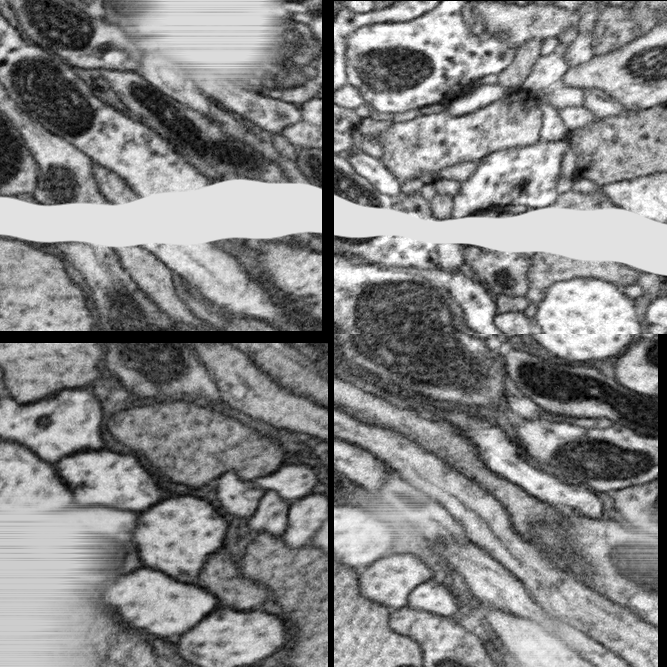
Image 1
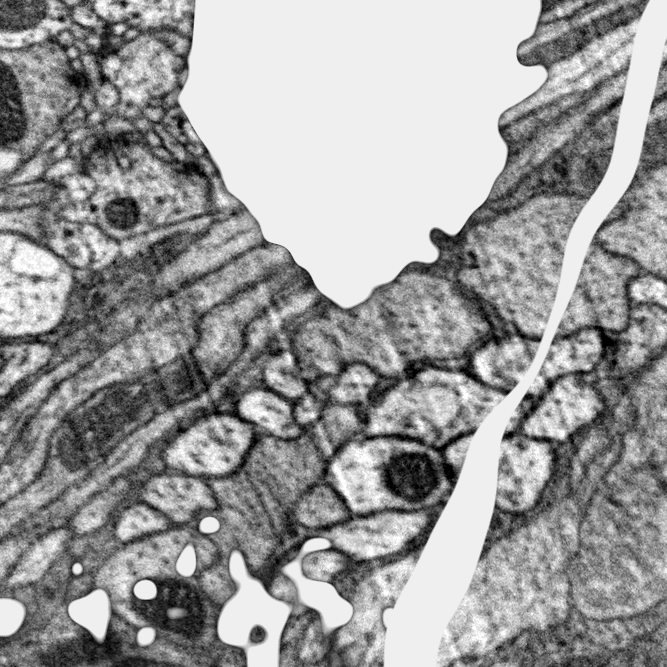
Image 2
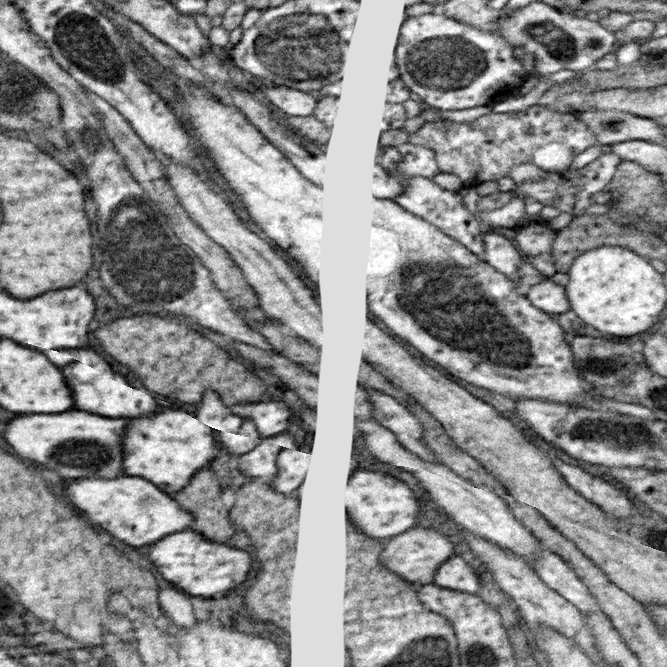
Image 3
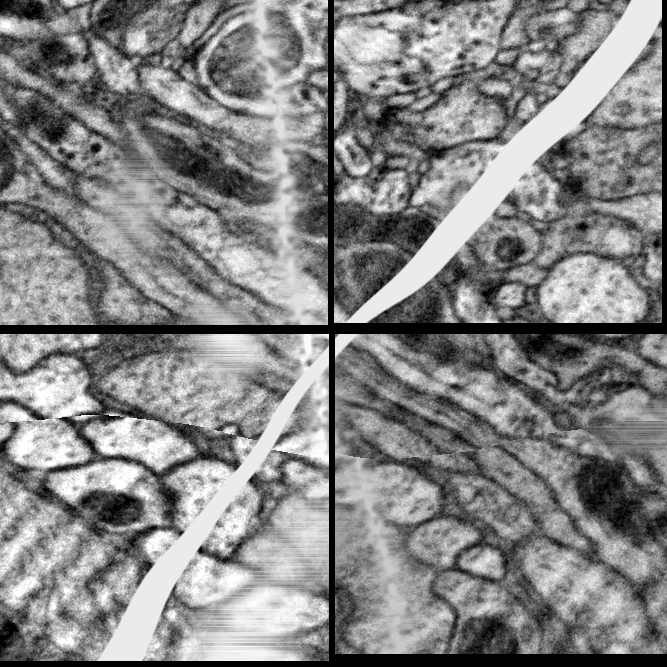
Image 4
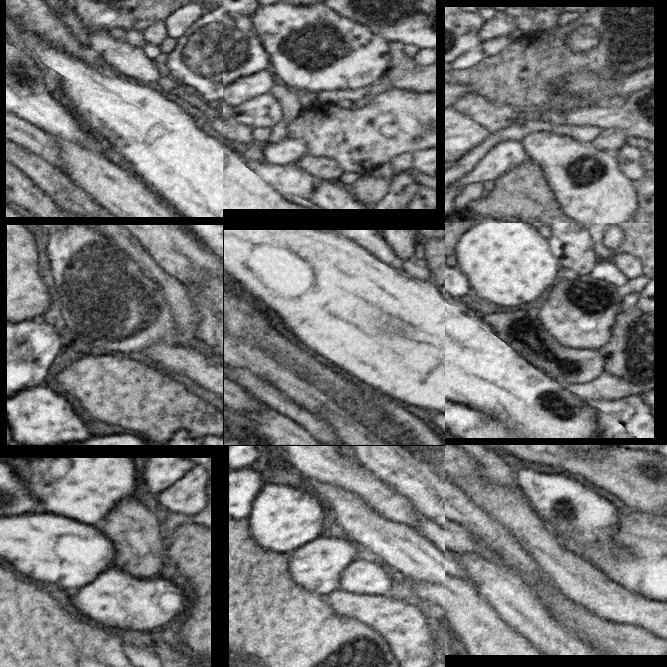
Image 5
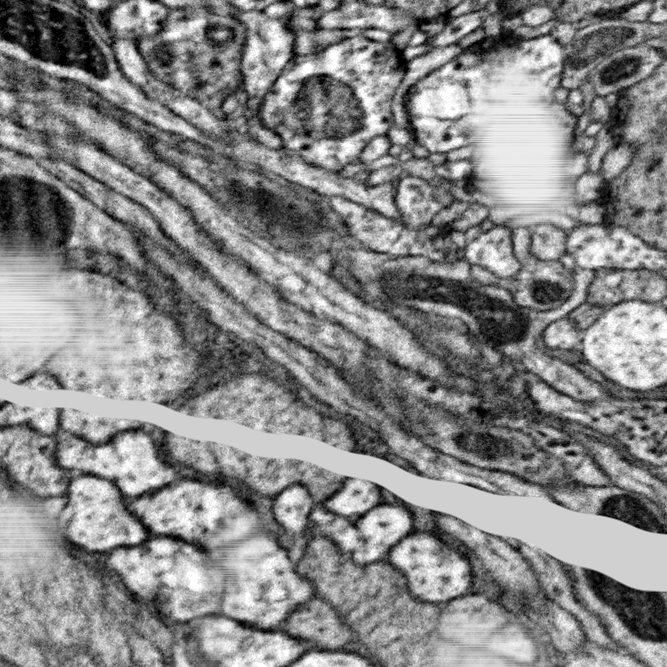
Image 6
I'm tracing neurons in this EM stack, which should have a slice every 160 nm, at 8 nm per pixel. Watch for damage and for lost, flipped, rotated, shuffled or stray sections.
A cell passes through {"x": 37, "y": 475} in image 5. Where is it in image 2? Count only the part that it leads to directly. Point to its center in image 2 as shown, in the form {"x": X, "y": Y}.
{"x": 395, "y": 474}

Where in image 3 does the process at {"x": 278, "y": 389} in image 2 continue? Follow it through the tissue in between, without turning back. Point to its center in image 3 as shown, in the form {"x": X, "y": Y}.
{"x": 270, "y": 417}

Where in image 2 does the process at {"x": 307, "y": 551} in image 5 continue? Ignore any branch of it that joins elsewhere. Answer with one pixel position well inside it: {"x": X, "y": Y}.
{"x": 177, "y": 496}

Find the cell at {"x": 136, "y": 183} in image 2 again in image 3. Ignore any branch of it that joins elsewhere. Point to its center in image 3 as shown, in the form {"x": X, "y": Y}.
{"x": 537, "y": 240}

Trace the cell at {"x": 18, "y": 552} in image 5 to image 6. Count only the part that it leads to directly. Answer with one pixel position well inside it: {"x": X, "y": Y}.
{"x": 229, "y": 648}

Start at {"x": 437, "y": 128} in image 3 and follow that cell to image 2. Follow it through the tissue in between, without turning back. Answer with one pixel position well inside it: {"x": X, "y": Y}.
{"x": 142, "y": 70}

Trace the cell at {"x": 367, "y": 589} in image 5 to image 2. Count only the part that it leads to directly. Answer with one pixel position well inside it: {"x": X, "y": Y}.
{"x": 139, "y": 520}

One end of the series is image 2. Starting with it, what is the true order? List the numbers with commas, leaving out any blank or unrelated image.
2, 6, 4, 1, 3, 5

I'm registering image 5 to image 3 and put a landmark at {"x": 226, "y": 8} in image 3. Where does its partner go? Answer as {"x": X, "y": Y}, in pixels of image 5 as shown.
{"x": 154, "y": 18}

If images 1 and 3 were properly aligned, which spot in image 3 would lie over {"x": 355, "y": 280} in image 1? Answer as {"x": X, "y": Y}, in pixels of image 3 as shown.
{"x": 400, "y": 233}

